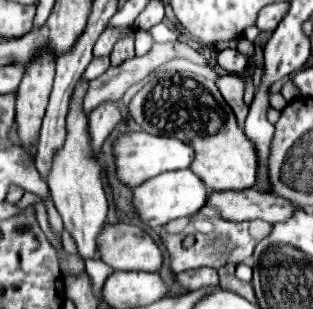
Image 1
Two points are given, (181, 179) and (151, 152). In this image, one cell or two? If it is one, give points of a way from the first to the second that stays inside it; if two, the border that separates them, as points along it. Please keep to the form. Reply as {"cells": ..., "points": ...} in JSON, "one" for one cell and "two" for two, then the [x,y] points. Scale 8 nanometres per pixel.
{"cells":"two","points":[[132,189],[151,180],[154,176],[158,176],[158,174],[189,168]]}

